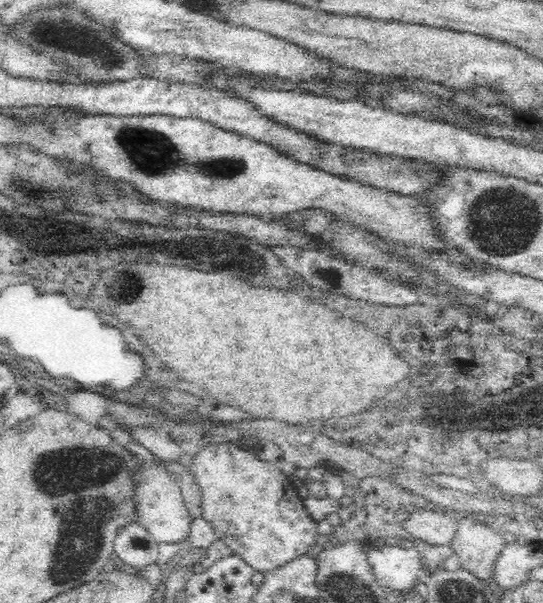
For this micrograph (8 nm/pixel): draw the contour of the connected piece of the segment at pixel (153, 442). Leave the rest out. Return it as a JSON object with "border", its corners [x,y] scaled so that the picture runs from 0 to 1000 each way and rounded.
{"border":[[[234,705],[230,713],[241,725],[243,735],[263,740],[282,756],[293,761],[326,768],[330,760],[341,756],[341,746],[322,735],[304,715],[285,713],[285,710],[256,710],[256,713],[241,713]]]}

